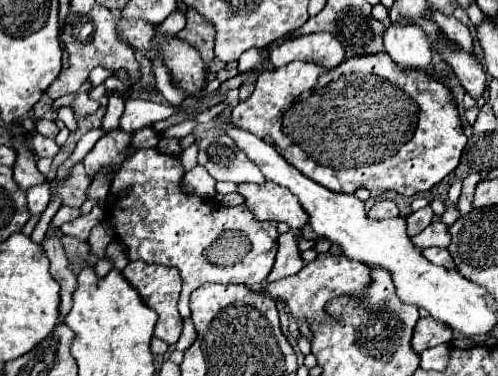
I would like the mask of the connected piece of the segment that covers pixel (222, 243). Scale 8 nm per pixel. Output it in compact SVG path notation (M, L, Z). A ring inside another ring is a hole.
M114 129L108 135L104 135L84 159L84 167L90 177L94 177L94 173L100 167L116 169L110 191L114 195L120 193L122 197L113 198L110 206L114 208L110 210L108 217L114 221L114 231L116 231L118 239L126 245L128 259L130 261L140 259L144 263L154 263L154 265L168 265L168 267L176 267L180 271L182 293L180 293L180 301L178 301L178 313L182 317L190 315L188 303L190 303L192 291L204 283L224 283L224 285L234 283L234 285L248 285L248 287L260 285L268 277L268 273L274 265L276 251L278 251L276 223L274 221L264 221L264 223L254 221L254 217L246 205L226 207L220 203L210 203L210 199L202 199L196 195L184 195L180 189L180 181L184 177L184 169L182 169L180 161L170 155L160 153L158 149L138 149L132 155L128 155L130 137L132 137L132 133Z

